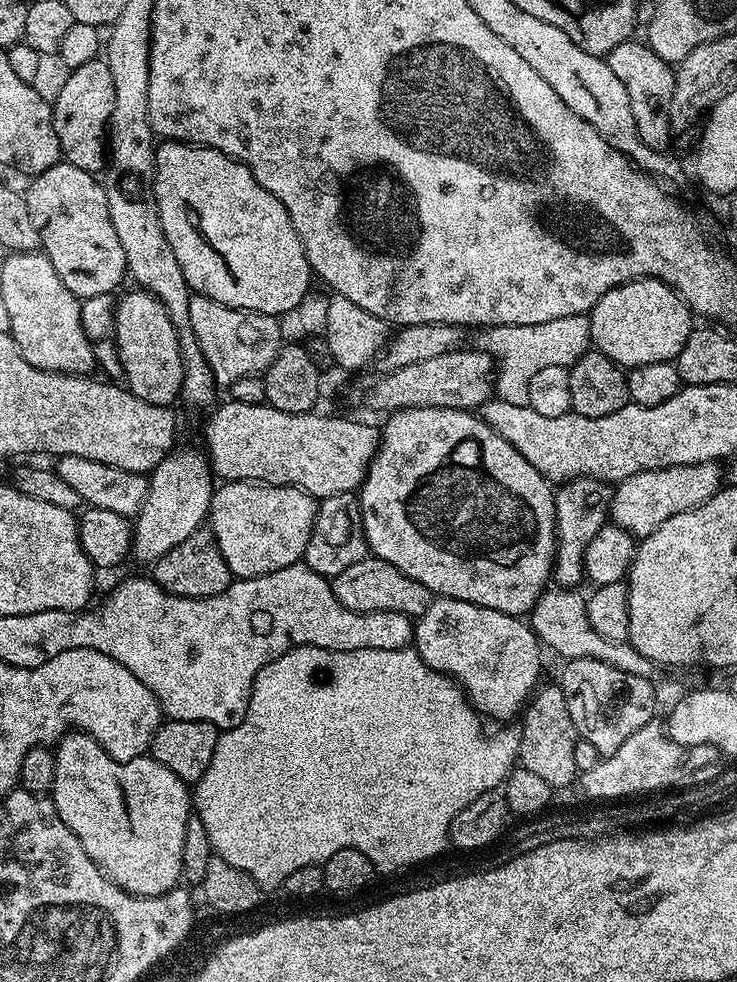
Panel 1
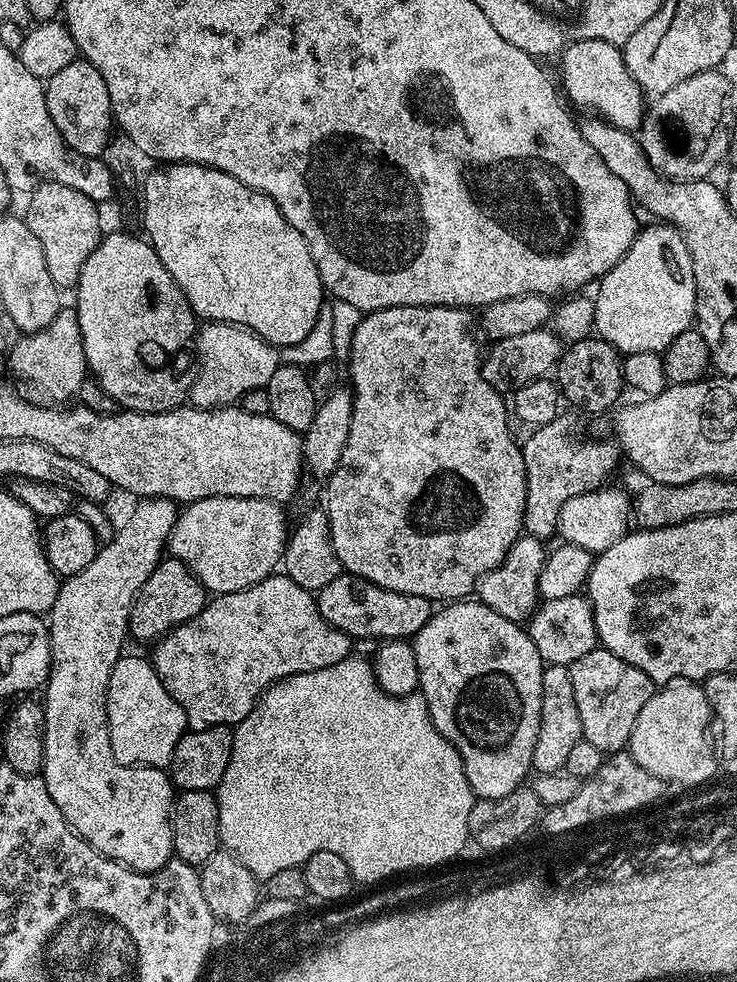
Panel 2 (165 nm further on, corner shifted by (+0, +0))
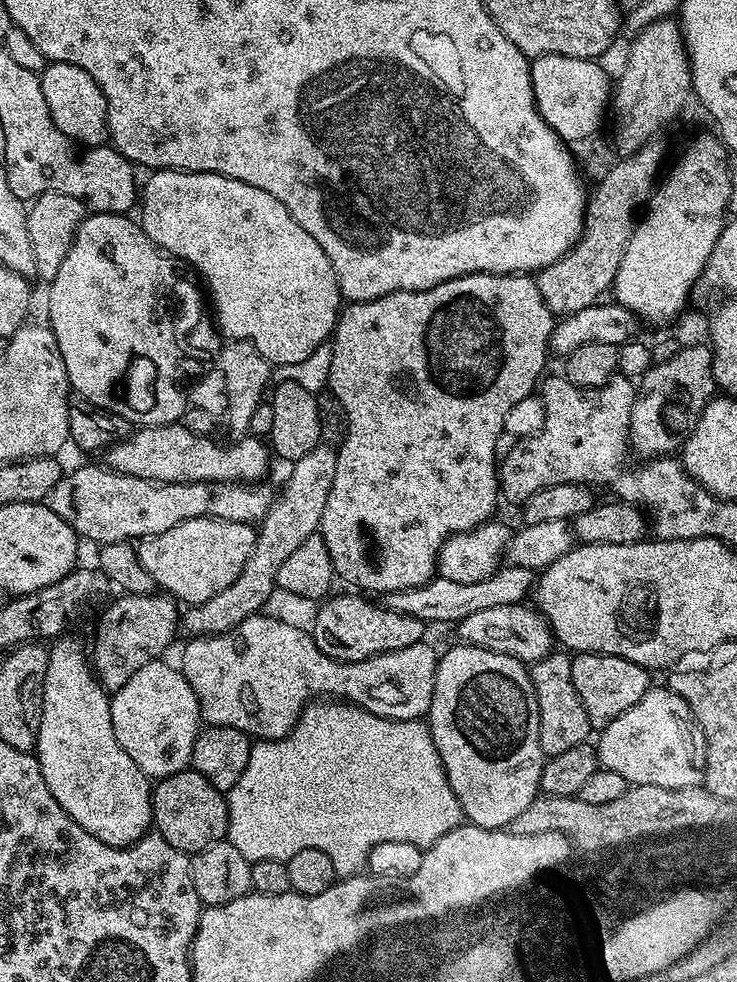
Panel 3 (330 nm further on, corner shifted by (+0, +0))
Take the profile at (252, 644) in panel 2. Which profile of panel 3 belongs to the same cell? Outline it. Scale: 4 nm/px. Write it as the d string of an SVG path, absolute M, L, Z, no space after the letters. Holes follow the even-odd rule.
M257 614L246 618L230 632L217 636L197 636L187 643L178 667L198 698L201 721L214 728L237 728L256 740L281 740L283 736L288 736L313 698L343 698L347 703L365 708L375 716L391 720L418 720L427 717L434 694L438 652L428 642L381 650L375 656L364 657L358 666L349 666L322 654L315 639L305 629L295 629L284 622ZM364 696L376 696L376 704L364 707Z

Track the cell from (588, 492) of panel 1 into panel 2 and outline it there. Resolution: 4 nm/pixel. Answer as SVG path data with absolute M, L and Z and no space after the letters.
M560 414L549 424L533 427L528 441L523 441L524 469L526 470L526 506L524 532L535 540L548 542L557 531L558 514L570 498L578 494L595 492L622 460L615 439L579 440L580 432L572 420Z

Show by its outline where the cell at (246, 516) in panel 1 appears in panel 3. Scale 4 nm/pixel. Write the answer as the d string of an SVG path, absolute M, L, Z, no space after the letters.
M213 516L190 518L157 536L139 541L136 552L138 564L157 589L195 606L214 598L242 574L246 558L256 545L257 529L250 524L230 522Z

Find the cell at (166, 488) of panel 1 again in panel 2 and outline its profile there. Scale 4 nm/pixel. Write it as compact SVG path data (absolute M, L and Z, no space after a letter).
M161 496L144 498L128 516L124 528L117 527L112 539L97 551L94 562L86 570L67 577L54 598L54 606L47 613L48 637L52 665L48 682L42 692L44 706L44 770L43 778L54 806L62 810L66 822L94 850L109 860L117 860L136 872L156 872L167 860L173 859L172 851L172 802L174 785L167 771L145 768L134 764L119 764L114 758L108 733L108 687L110 670L119 662L124 648L124 636L129 635L128 621L132 603L138 590L154 574L168 547L168 539L176 525L178 504L163 500Z

